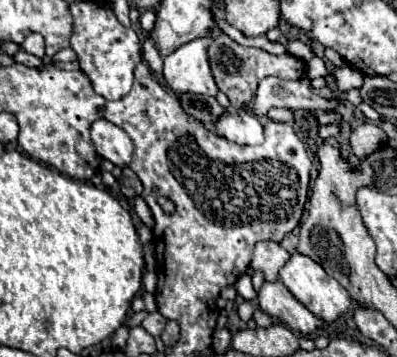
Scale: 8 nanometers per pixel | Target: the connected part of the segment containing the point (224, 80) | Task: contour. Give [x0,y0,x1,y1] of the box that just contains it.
[207,34,305,108]

